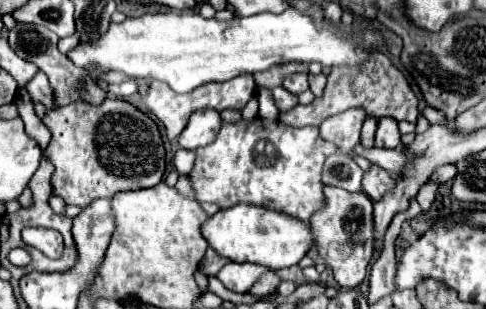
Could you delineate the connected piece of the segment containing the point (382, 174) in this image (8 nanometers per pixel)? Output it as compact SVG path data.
M371 165L369 173L363 175L363 193L367 193L373 201L379 201L385 193L395 189L395 179L391 173L383 171L381 167Z

